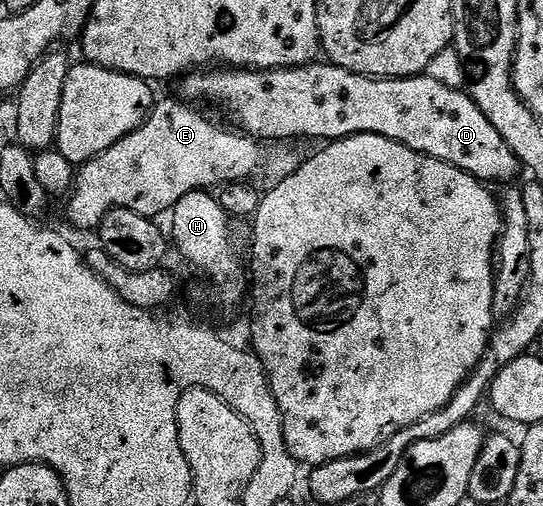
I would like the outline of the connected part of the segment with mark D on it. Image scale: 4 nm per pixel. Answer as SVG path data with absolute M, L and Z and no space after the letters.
M313 61L304 67L273 71L196 69L185 74L182 82L179 94L185 100L225 107L239 130L260 141L335 141L348 135L381 135L446 161L488 185L507 184L522 171L514 149L486 121L486 113L478 109L471 95L442 85L427 73L411 79L370 79L327 61Z

